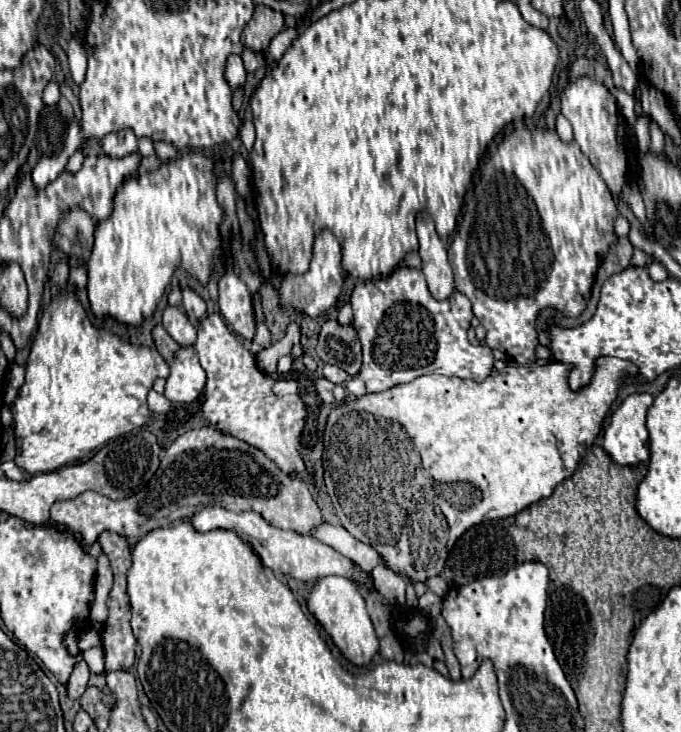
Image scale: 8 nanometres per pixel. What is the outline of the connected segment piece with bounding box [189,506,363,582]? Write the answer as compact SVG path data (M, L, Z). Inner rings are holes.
M209 506L209 508L197 510L189 518L189 522L193 524L193 528L197 532L209 532L209 530L215 530L215 528L233 530L235 534L239 534L241 540L245 540L255 550L255 554L259 556L259 560L263 562L263 566L267 566L271 570L279 570L279 572L289 574L289 576L293 576L297 580L303 580L303 582L317 580L321 576L331 576L331 574L347 576L347 578L353 578L355 582L363 578L361 572L359 572L359 568L355 568L349 558L341 556L331 546L319 542L313 536L301 536L301 534L291 532L291 530L275 528L275 526L267 524L265 518L261 514L257 514L257 512L239 512L237 514L237 512L225 510L221 506Z

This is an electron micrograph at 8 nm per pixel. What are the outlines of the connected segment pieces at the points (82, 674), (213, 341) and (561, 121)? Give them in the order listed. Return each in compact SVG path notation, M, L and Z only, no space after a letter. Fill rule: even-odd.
M77 664L66 684L67 691L85 691L89 680L89 668L85 664Z
M221 314L201 318L197 330L195 352L207 372L207 388L203 402L203 418L215 424L221 432L233 434L239 440L265 452L283 472L303 474L305 466L299 456L299 436L305 424L305 406L297 394L273 396L273 380L257 368L255 356L227 328Z
M559 116L559 118L557 118L557 134L559 134L559 138L561 138L565 144L571 144L571 140L573 140L573 130L571 130L569 120L565 120L565 116Z

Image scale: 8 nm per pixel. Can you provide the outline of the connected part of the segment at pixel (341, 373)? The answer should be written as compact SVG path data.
M325 364L325 366L323 366L323 376L325 376L327 380L331 380L333 384L343 384L343 382L345 382L345 378L347 378L347 372L345 372L345 370L341 370L339 366Z

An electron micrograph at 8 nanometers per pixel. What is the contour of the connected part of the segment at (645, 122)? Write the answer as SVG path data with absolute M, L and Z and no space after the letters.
M643 114L637 118L637 122L633 124L633 140L637 140L637 152L641 152L641 156L649 150L649 116Z

